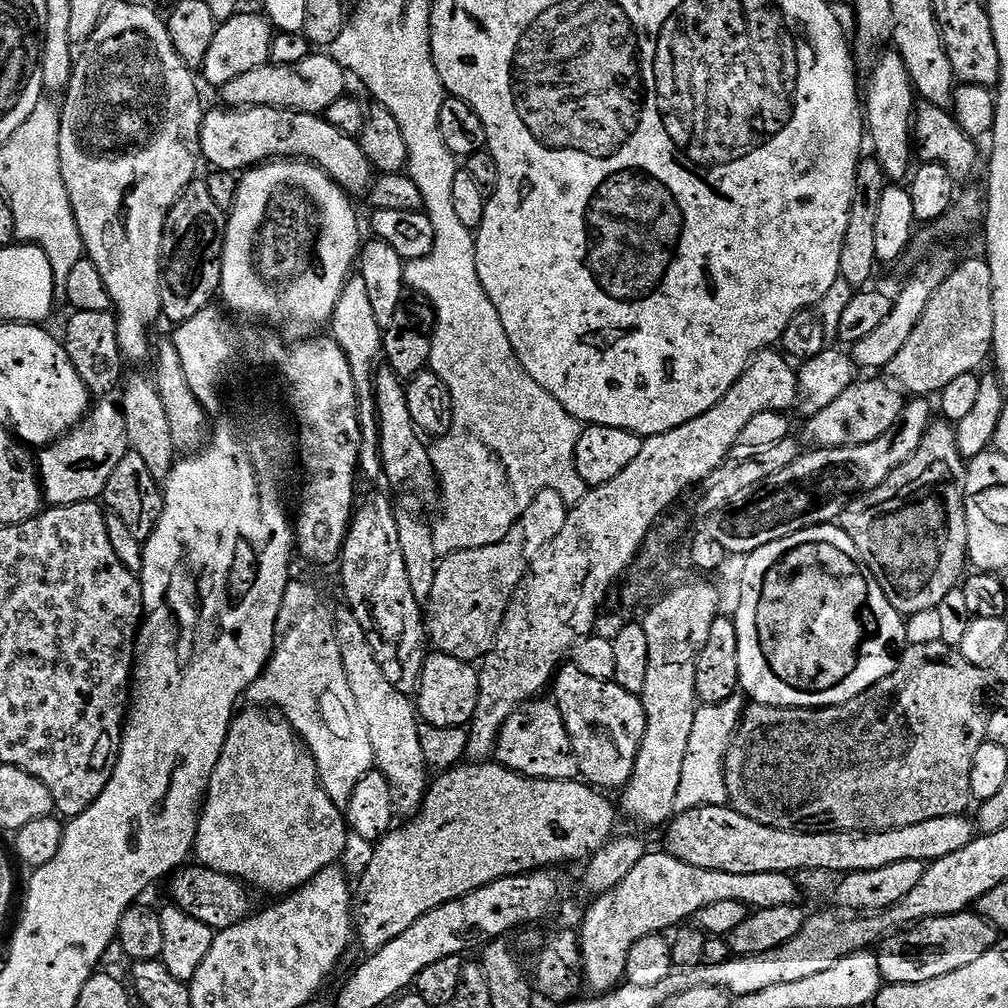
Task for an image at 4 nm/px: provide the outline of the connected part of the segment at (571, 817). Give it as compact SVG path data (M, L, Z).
M468 762L463 766L452 767L446 772L439 773L429 783L419 812L404 822L401 828L400 825L393 827L391 832L387 832L382 839L375 841L373 848L376 849L373 850L372 857L369 858L368 865L364 868L364 877L360 880L360 888L358 884L354 892L354 932L358 937L358 944L365 948L365 953L374 953L382 946L386 946L386 942L394 942L394 938L406 934L406 930L410 930L410 926L414 926L414 922L418 922L418 918L422 918L422 914L430 914L430 910L434 910L446 902L454 902L482 886L490 886L490 882L494 882L498 878L523 876L526 872L544 870L552 866L548 864L560 864L563 860L587 861L595 852L602 850L605 844L613 839L614 833L617 831L617 829L615 830L616 812L618 816L617 805L615 808L604 796L607 795L601 794L597 789L579 779L535 780L529 776L519 776L517 772L504 768L499 762Z

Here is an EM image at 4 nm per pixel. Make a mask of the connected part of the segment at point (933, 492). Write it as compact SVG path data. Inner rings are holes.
M948 422L929 423L928 433L922 438L922 442L918 446L918 450L914 450L914 454L906 462L902 462L902 466L898 466L898 470L894 470L890 474L890 478L886 478L886 482L882 482L882 486L878 486L874 490L857 496L846 507L840 515L839 527L846 530L846 534L850 534L854 546L858 546L858 554L862 554L862 562L866 562L866 566L870 570L870 574L874 574L874 578L878 582L878 586L882 586L882 590L886 594L886 598L890 598L890 606L894 606L894 610L898 610L900 615L907 618L918 614L922 610L930 610L937 608L942 602L942 598L946 598L946 594L950 594L950 590L954 590L965 579L964 564L969 563L968 558L968 531L966 530L966 510L964 509L964 473L966 471L966 461L964 455L958 450L958 442L956 441L956 429Z

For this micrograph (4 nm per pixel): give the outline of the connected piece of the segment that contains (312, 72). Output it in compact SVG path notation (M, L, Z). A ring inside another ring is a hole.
M313 54L302 58L302 62L294 62L294 66L269 62L258 70L238 74L234 82L226 82L226 86L219 89L218 96L229 108L289 108L295 112L322 114L330 102L338 102L338 98L345 95L344 79L344 68L334 62L332 55Z

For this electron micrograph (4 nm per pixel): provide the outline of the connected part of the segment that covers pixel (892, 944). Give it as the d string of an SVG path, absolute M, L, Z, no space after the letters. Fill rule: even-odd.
M972 910L921 920L915 926L893 931L880 941L875 954L881 981L909 984L942 978L942 974L950 974L950 970L962 970L962 966L970 966L970 962L982 958L982 954L996 945L997 939L996 928Z

